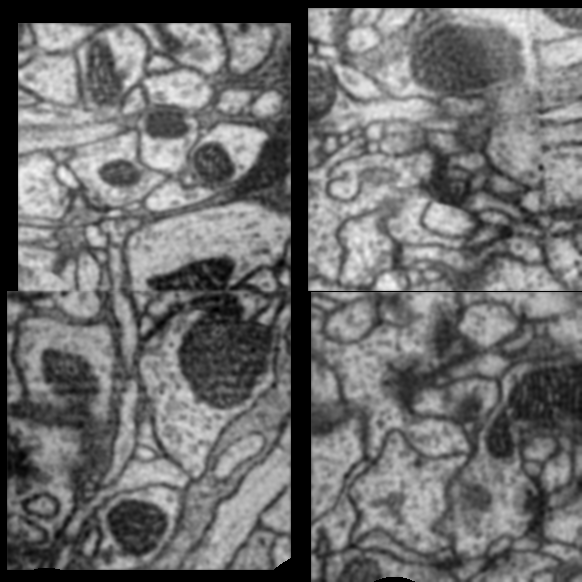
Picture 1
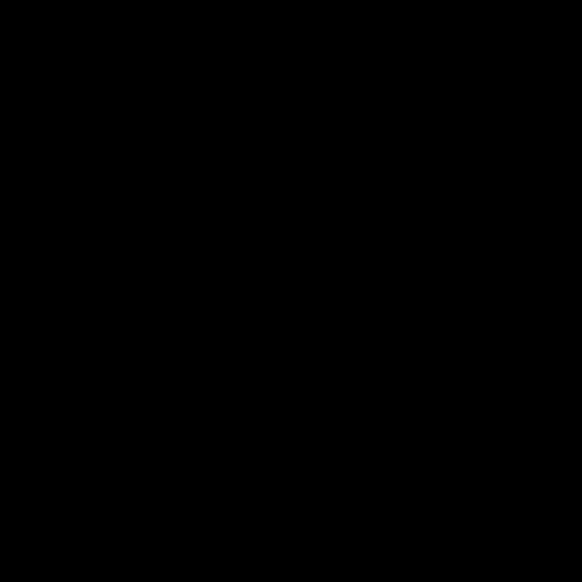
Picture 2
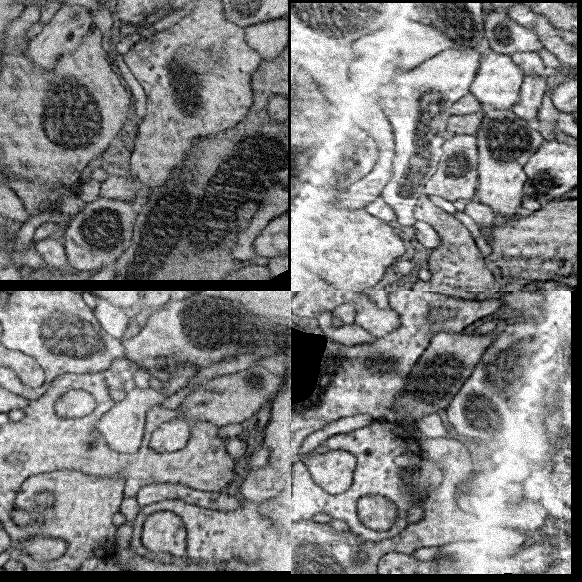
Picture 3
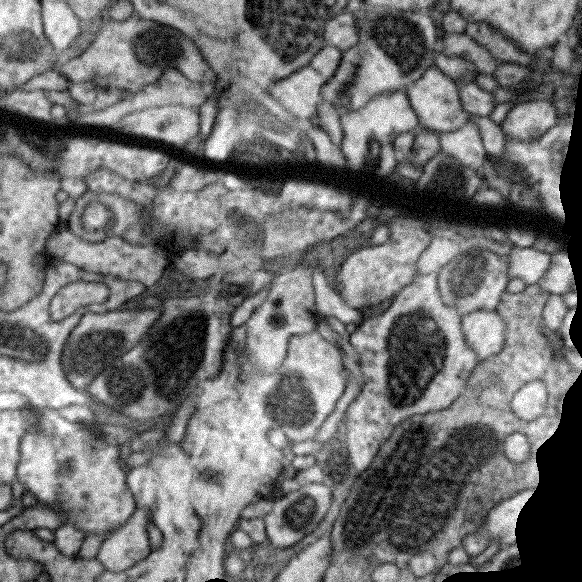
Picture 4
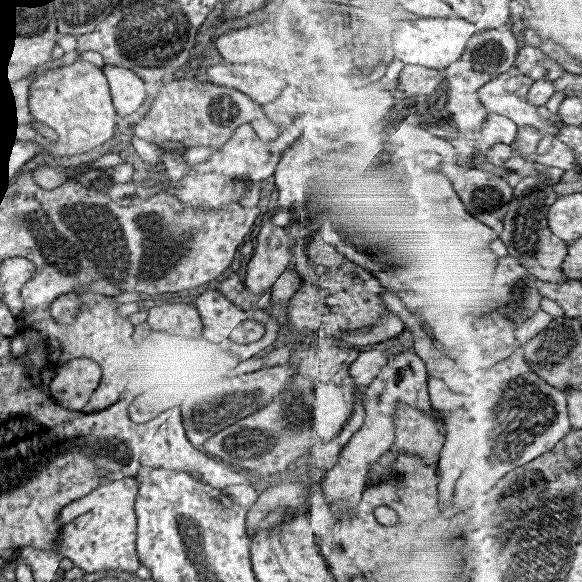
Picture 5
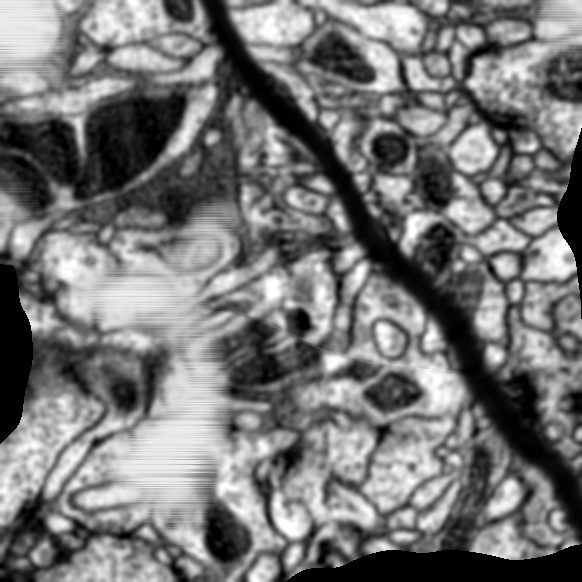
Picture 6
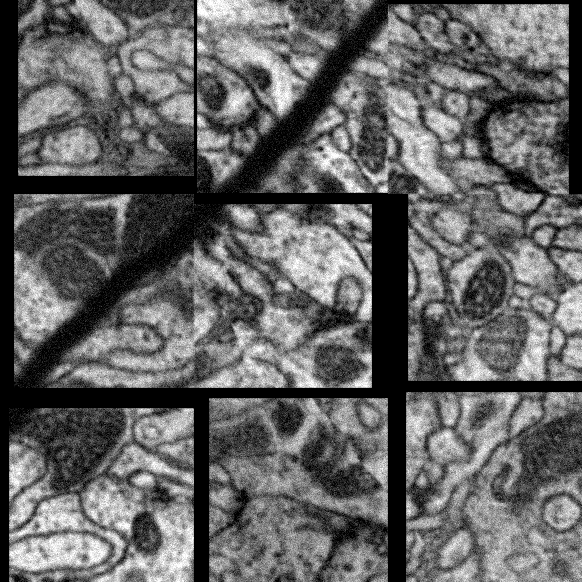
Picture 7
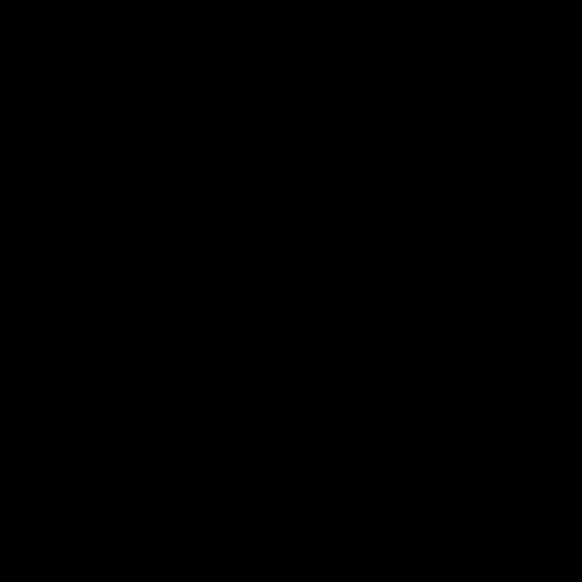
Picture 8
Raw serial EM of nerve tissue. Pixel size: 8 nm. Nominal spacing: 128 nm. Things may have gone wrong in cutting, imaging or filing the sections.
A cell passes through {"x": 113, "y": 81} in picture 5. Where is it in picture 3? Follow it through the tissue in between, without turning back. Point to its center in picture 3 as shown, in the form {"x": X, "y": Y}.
{"x": 113, "y": 319}

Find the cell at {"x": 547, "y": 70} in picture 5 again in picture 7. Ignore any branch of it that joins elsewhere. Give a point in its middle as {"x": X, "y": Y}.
{"x": 433, "y": 31}

